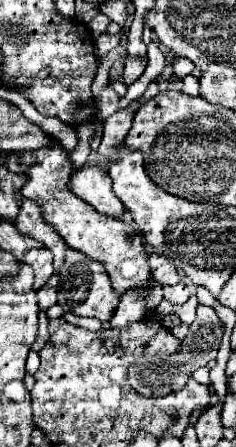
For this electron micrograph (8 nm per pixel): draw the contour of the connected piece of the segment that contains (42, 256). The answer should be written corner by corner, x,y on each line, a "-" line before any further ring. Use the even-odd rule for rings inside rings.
47,248
41,250
29,250
21,262
33,266
35,270
35,282
33,282
33,290
39,290
45,286
45,282
51,278
53,274
53,254

